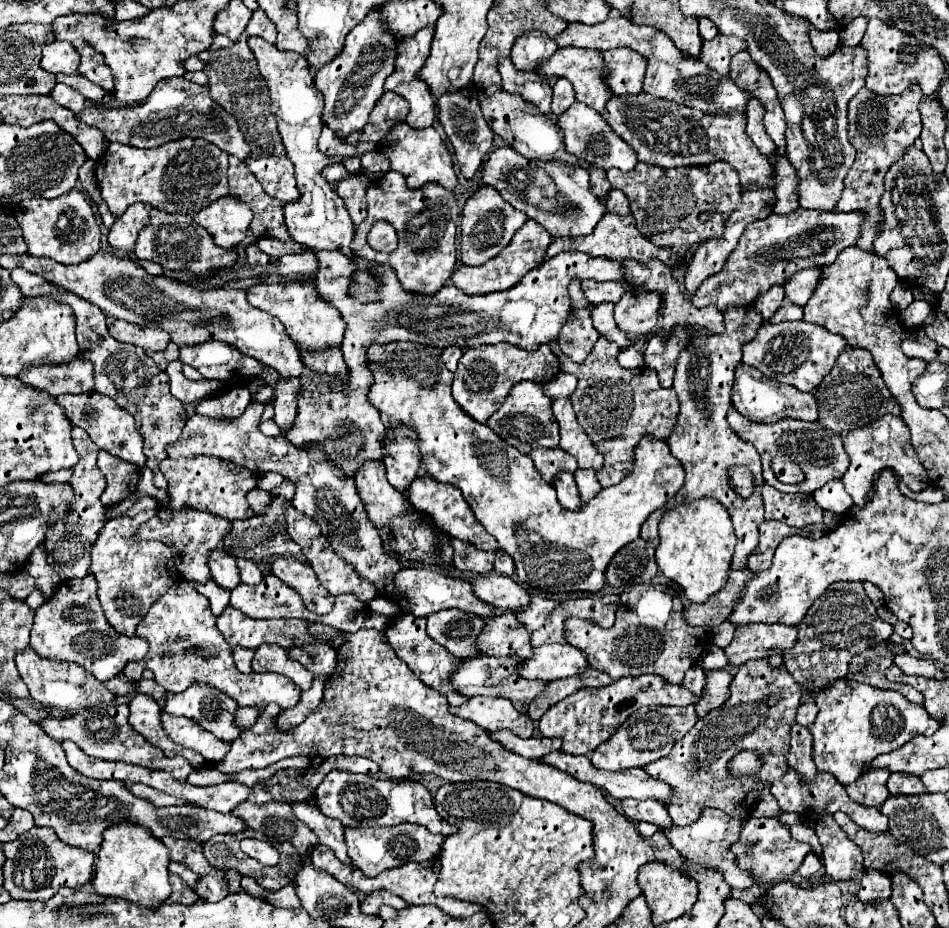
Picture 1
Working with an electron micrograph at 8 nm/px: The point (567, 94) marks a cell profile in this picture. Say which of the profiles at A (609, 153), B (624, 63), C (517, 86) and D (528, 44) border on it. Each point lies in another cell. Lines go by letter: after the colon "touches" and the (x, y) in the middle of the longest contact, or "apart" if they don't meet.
A: touches (567, 109)
B: apart
C: touches (551, 99)
D: apart

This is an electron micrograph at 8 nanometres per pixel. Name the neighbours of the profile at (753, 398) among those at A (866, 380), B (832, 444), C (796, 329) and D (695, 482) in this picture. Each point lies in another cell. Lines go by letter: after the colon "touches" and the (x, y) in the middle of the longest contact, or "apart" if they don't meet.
A: touches (817, 405)
B: touches (771, 422)
C: touches (797, 388)
D: touches (732, 385)

